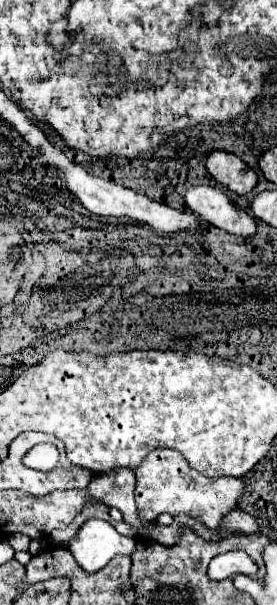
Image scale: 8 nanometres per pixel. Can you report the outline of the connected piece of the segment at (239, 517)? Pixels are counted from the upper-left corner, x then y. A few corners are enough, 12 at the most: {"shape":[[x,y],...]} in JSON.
{"shape":[[235,509],[221,525],[221,537],[261,533],[255,517]]}

